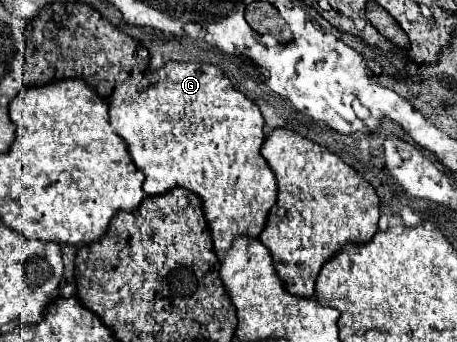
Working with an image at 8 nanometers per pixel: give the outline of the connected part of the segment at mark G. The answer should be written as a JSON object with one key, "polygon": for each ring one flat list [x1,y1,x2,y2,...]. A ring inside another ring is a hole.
{"polygon":[[166,62,162,68,150,72,142,72,142,74,130,74,126,80,120,78,114,86,114,92,110,94,110,106,108,106,108,114,110,114,110,124,112,128,116,130,118,136,122,136,128,144,128,152,134,160,134,164,144,172,146,180,144,180,144,192,150,194,150,196,156,196,156,194,164,194,168,192,170,188,186,188,186,190,192,190,196,192,200,198,202,198,202,204,204,204,204,214,206,214,206,220,208,220,208,228,210,228,210,234,212,234,212,240,214,240,214,248,216,252,226,252,232,244,232,240,236,236,260,236,264,224,266,224,266,216,270,212,270,208,276,204,276,178,274,178,274,172,270,170,268,162,260,156,260,146,264,142,264,118,262,118,262,112,260,108,248,98,244,96,242,92,238,92,232,82,216,68,216,66,206,66,206,64,190,64,190,62]]}

